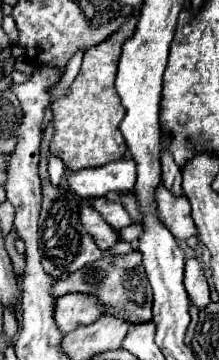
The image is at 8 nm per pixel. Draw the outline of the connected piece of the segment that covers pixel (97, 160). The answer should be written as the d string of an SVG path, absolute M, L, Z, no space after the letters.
M128 16L124 26L120 26L116 34L110 34L104 42L100 42L98 46L92 46L92 50L86 50L78 76L74 78L66 94L54 100L52 104L54 136L50 140L50 152L62 158L62 162L70 170L104 166L112 160L124 158L128 150L118 130L118 124L122 122L126 112L114 88L114 78L116 78L122 46L134 34L136 22L138 22L138 16Z

